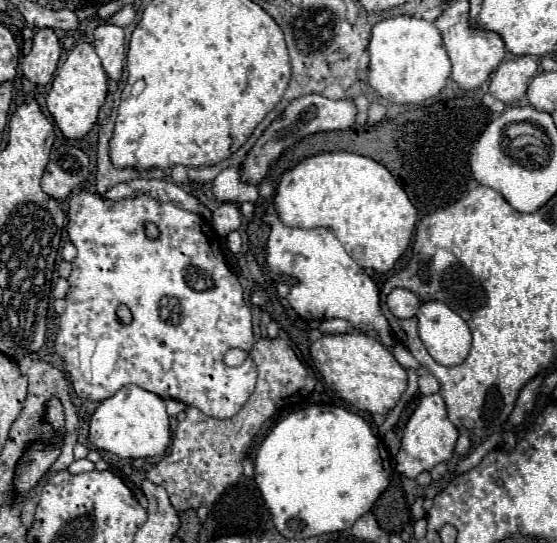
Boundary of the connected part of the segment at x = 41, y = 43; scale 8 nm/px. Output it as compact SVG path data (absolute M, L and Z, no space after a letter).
M41 29L33 37L33 49L21 61L23 75L35 85L47 85L53 81L53 73L57 69L61 57L61 45L53 31Z

